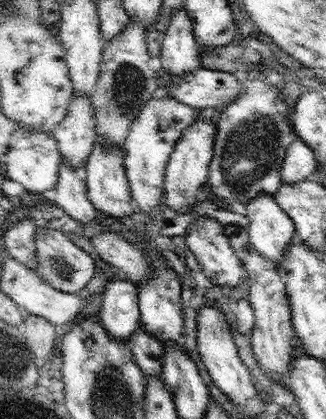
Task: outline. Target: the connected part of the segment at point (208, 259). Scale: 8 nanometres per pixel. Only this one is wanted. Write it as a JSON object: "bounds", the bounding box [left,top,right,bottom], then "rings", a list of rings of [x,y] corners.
{"bounds":[185,218,244,287],"rings":[[[198,218],[190,224],[185,243],[201,265],[203,273],[221,287],[237,287],[244,265],[230,247],[224,228],[212,218]]]}

